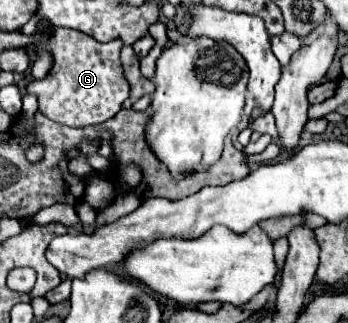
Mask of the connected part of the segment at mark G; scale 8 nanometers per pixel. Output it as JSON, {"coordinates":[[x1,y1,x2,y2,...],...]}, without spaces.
{"coordinates":[[39,19,31,51,35,59,39,59,41,51,47,51,53,59,49,73,43,79,27,85,27,93,39,99,39,113,67,127,97,125,111,119,121,109,121,103,129,97,129,85,123,77,119,61,121,47,123,41,119,39,99,43,81,31,45,25,45,21]]}

